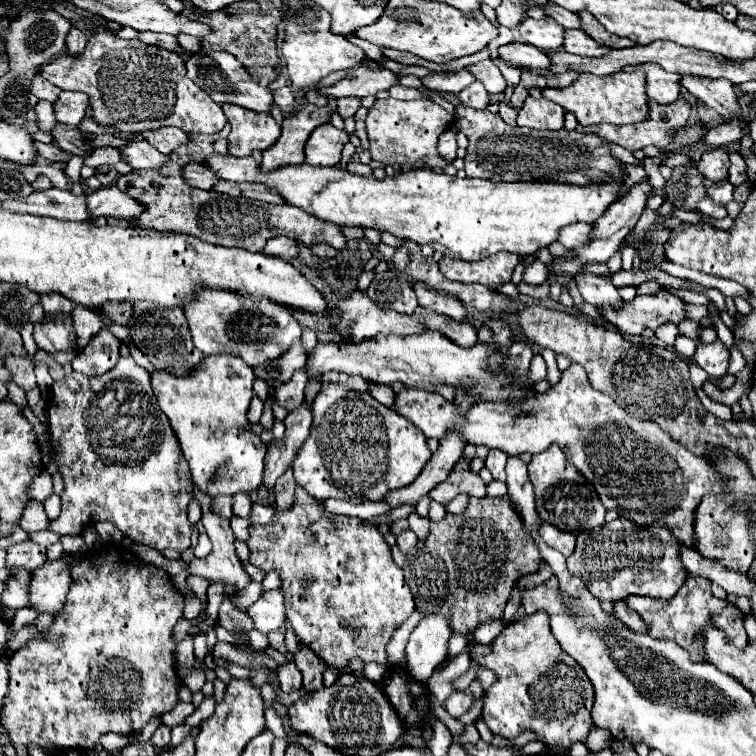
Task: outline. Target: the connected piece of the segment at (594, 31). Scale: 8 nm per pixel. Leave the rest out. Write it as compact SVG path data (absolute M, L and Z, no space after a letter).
M580 12L578 14L580 20L582 20L582 30L592 36L596 42L604 44L604 46L610 46L610 48L624 48L624 46L632 46L634 42L628 40L628 38L620 38L620 36L612 36L590 12Z

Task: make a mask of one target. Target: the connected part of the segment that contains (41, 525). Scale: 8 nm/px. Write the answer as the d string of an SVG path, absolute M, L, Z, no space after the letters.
M30 500L24 514L22 514L22 520L20 520L20 528L27 533L36 532L48 528L48 516L44 512L44 506L42 502L36 502L36 500Z

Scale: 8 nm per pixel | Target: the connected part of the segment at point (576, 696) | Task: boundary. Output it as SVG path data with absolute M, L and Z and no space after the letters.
M534 612L532 616L522 616L510 622L490 646L472 644L472 656L476 656L476 660L482 666L498 674L498 680L486 690L486 702L482 710L482 718L494 734L512 740L518 738L522 732L530 730L546 742L548 752L560 752L576 742L586 742L590 730L594 728L592 724L594 688L588 676L584 676L584 670L576 664L576 660L562 652L556 636L552 636L546 612Z

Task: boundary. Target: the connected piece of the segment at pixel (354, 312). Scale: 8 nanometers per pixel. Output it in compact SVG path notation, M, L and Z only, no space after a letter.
M288 258L288 262L294 264L294 266L298 266L298 268L302 270L302 274L304 274L306 278L310 278L312 284L316 284L316 288L324 294L324 298L326 298L326 302L328 302L330 308L332 308L332 306L338 306L338 310L342 312L342 320L340 320L340 324L338 324L338 330L340 330L342 336L344 336L346 332L350 332L354 342L360 342L360 340L364 340L364 338L372 338L372 336L376 336L376 334L408 336L408 334L422 334L422 332L426 332L426 330L436 330L436 332L448 336L450 340L454 340L454 342L460 344L460 346L474 346L474 344L476 344L476 328L474 328L470 322L456 322L456 320L450 320L448 316L442 316L442 314L432 312L430 308L422 308L422 306L416 308L416 312L414 312L412 316L404 316L404 314L398 314L398 312L394 312L394 310L382 310L382 308L378 308L378 306L376 306L364 292L360 292L360 290L354 290L352 296L348 296L348 298L338 298L338 296L334 294L334 290L332 290L326 282L322 282L322 280L318 278L318 270L316 270L316 268L308 266L306 262L302 262L302 260L298 260L298 258Z

